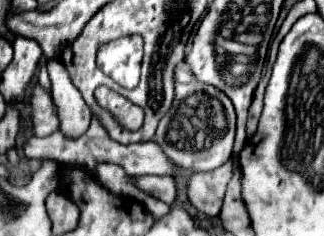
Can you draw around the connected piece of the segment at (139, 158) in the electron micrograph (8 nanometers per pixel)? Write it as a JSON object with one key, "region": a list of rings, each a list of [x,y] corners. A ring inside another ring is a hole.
{"region":[[[93,114],[91,128],[81,138],[67,138],[61,132],[53,132],[47,138],[29,136],[25,140],[25,156],[27,158],[53,158],[59,164],[65,166],[77,166],[87,172],[93,172],[97,164],[101,162],[113,162],[119,164],[129,176],[143,176],[143,174],[171,174],[175,170],[175,164],[169,162],[169,158],[163,154],[163,150],[155,142],[141,142],[141,144],[119,144],[109,138],[107,130],[101,126],[99,118]]]}

